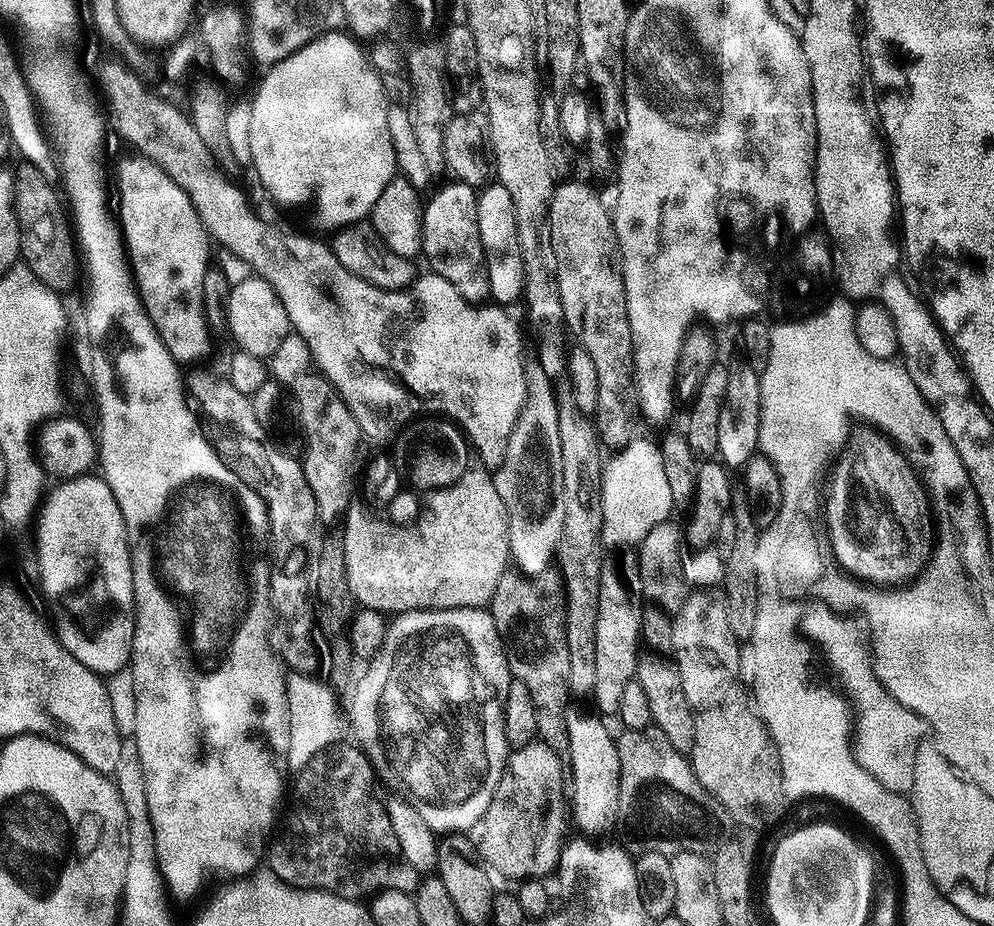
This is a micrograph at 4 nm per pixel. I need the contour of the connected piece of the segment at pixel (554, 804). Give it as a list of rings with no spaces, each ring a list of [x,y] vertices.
[[[533,742],[522,746],[521,748],[509,751],[508,761],[504,763],[504,773],[498,782],[498,786],[494,790],[494,798],[490,798],[490,806],[486,806],[486,814],[482,814],[482,818],[477,822],[475,828],[471,829],[470,835],[472,843],[476,845],[477,853],[485,865],[493,873],[501,872],[504,876],[509,876],[515,882],[523,882],[526,880],[538,880],[548,878],[552,871],[560,868],[560,856],[564,853],[564,846],[569,839],[568,824],[570,825],[570,800],[566,795],[566,764],[560,759],[557,752],[550,745],[543,742]]]

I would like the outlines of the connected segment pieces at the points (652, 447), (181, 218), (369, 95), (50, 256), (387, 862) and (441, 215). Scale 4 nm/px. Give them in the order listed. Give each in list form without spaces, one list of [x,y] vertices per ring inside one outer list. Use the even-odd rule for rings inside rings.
[[[633,438],[625,448],[613,451],[607,457],[600,478],[602,498],[602,534],[600,541],[605,549],[612,550],[622,544],[639,542],[654,526],[669,519],[674,512],[670,485],[666,483],[666,473],[662,467],[659,443],[654,439]]]
[[[132,154],[129,160],[121,162],[116,176],[114,172],[114,184],[120,187],[118,223],[124,237],[128,262],[132,265],[132,278],[140,291],[140,300],[144,303],[146,314],[150,314],[150,322],[154,322],[154,330],[158,330],[166,350],[170,350],[177,362],[187,366],[191,360],[202,359],[212,348],[214,332],[204,313],[202,298],[202,278],[210,266],[209,234],[202,226],[202,218],[198,218],[190,198],[186,198],[184,191],[154,161]]]
[[[343,31],[328,32],[325,36],[319,36],[317,40],[311,40],[306,46],[302,46],[294,54],[290,54],[285,60],[280,60],[267,69],[264,81],[256,88],[256,97],[252,100],[252,108],[247,109],[250,118],[250,154],[252,155],[251,171],[256,171],[260,184],[280,204],[289,204],[296,208],[299,204],[308,204],[312,200],[312,212],[316,220],[324,228],[339,230],[347,224],[358,224],[367,221],[372,214],[374,202],[378,202],[378,194],[386,190],[386,186],[397,175],[398,167],[394,152],[394,143],[390,138],[389,127],[386,126],[387,100],[383,93],[380,75],[373,68],[365,49],[360,49],[357,41],[351,35]]]
[[[20,162],[14,168],[14,207],[20,221],[20,255],[28,268],[46,287],[64,294],[76,284],[78,276],[78,244],[74,239],[74,228],[66,211],[61,193],[52,185],[38,166]]]
[[[343,742],[325,749],[299,769],[296,789],[290,792],[292,813],[288,816],[288,829],[276,845],[273,843],[267,849],[267,867],[287,884],[295,884],[297,888],[318,888],[321,892],[332,892],[347,900],[363,901],[386,890],[415,893],[422,879],[421,873],[416,872],[402,854],[385,797],[376,793],[376,772],[367,754],[349,744]]]
[[[451,182],[441,192],[436,192],[432,197],[427,197],[424,209],[424,246],[422,249],[423,259],[428,259],[428,264],[435,275],[446,278],[462,298],[466,298],[474,305],[480,306],[489,299],[490,278],[486,266],[486,256],[482,246],[482,234],[478,234],[478,210],[476,209],[477,193],[468,184]]]

